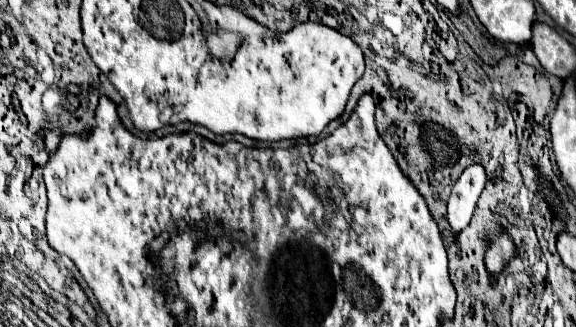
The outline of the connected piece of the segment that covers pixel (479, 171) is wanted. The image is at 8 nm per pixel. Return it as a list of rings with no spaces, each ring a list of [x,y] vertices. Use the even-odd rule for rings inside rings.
[[[482,165],[468,167],[456,181],[452,195],[448,199],[448,221],[454,233],[462,231],[470,223],[478,197],[484,191],[486,183],[488,183],[488,173]]]

